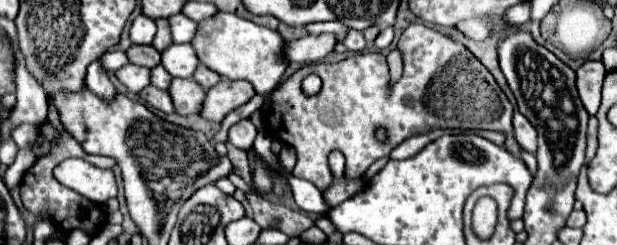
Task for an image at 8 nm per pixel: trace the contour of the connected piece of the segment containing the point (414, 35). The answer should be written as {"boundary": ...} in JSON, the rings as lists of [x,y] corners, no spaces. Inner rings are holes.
{"boundary":[[[411,24],[397,44],[401,56],[403,56],[403,76],[389,92],[389,68],[385,62],[385,56],[381,52],[359,52],[353,54],[341,62],[331,64],[307,64],[301,70],[297,70],[293,76],[289,76],[275,92],[273,92],[273,104],[271,110],[265,114],[265,130],[269,136],[277,136],[283,144],[293,146],[297,152],[297,164],[293,168],[293,174],[297,178],[313,182],[319,190],[325,190],[331,184],[331,174],[327,166],[327,156],[333,150],[339,150],[345,160],[345,174],[349,178],[361,178],[365,170],[379,158],[389,156],[395,146],[399,146],[403,140],[423,134],[435,128],[451,128],[451,130],[495,130],[505,134],[505,148],[513,152],[515,156],[521,154],[519,144],[513,138],[511,128],[511,114],[507,112],[507,96],[497,86],[489,70],[459,42],[453,42],[445,38],[443,34],[423,26],[423,24]],[[307,74],[317,74],[323,80],[323,88],[317,96],[303,96],[301,92],[301,80]],[[377,126],[387,128],[389,140],[385,144],[377,142],[373,132]]]}

